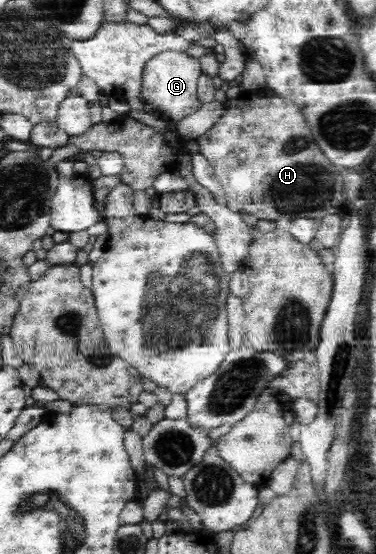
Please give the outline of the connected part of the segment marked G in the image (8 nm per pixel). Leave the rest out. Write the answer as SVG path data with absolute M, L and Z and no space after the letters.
M164 51L156 54L144 67L142 73L142 93L140 99L146 113L152 113L164 121L179 122L191 113L198 111L202 103L197 96L197 79L201 74L200 60L186 53Z

